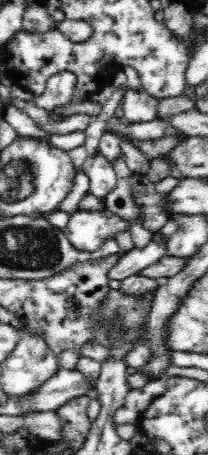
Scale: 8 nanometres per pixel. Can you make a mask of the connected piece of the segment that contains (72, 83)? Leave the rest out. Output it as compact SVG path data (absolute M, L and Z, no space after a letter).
M68 72L54 75L48 79L46 89L42 95L34 99L34 103L49 112L72 102L77 87L77 78Z

